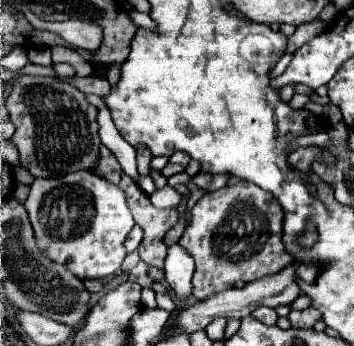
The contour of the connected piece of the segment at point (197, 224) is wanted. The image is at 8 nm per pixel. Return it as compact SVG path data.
M247 180L197 200L179 244L195 260L193 296L197 300L233 288L235 280L259 280L295 262L295 256L289 254L283 244L281 204L269 192Z

